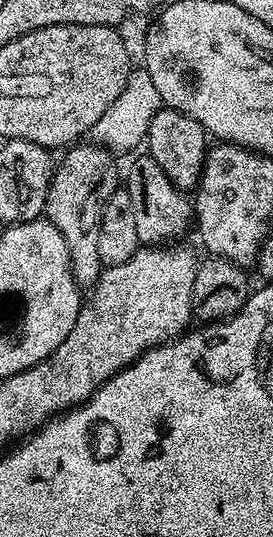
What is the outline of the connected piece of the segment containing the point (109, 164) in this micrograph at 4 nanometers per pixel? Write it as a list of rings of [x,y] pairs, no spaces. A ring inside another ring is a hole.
[[[89,141],[70,146],[62,155],[65,156],[59,159],[49,182],[43,215],[51,225],[55,225],[55,229],[59,229],[59,233],[63,233],[63,241],[67,241],[75,281],[82,288],[89,289],[103,270],[99,257],[99,229],[109,192],[118,186],[117,163],[113,160],[116,158],[114,152]]]

